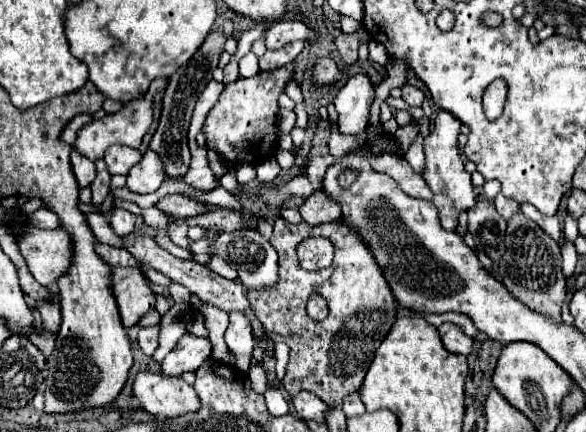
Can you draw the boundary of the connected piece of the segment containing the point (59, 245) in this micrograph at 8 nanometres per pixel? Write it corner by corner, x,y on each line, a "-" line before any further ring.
26,223
20,235
16,235
16,245
26,259
30,273
44,287
52,287
56,275
64,273
70,265
70,235
62,229
44,231

